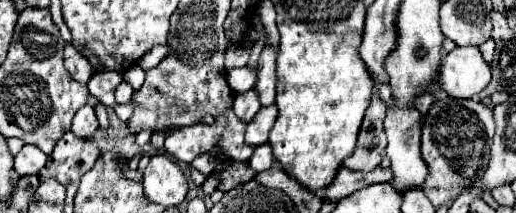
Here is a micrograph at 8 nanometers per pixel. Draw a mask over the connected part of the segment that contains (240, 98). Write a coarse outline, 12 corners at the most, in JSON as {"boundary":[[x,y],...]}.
{"boundary":[[257,90],[235,96],[235,114],[249,122],[261,104]]}

